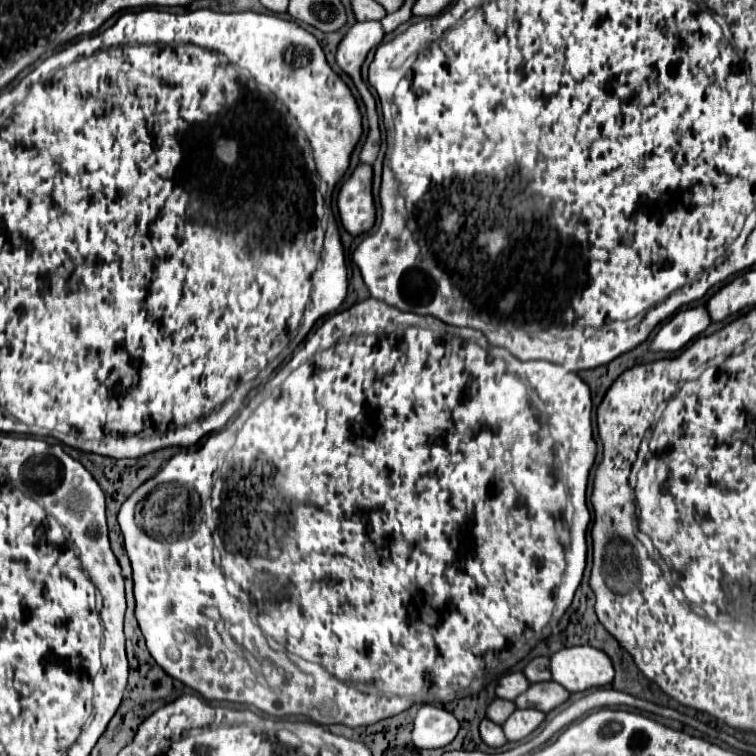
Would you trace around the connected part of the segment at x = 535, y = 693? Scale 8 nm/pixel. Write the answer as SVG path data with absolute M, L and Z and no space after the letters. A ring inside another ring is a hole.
M549 680L549 682L531 684L531 688L523 692L523 696L515 700L515 704L517 708L535 708L541 712L551 712L553 708L567 702L567 698L569 698L569 692L561 684Z

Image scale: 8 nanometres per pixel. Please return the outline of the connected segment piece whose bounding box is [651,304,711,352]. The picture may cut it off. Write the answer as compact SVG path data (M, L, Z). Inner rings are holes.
M693 306L687 310L679 310L669 322L659 328L655 340L651 342L653 352L677 352L685 344L689 344L695 336L699 336L707 326L711 324L711 318L707 316L707 308Z

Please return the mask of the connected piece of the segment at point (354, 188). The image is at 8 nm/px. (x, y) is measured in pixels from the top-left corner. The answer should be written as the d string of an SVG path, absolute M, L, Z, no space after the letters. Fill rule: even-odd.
M359 164L355 168L353 176L339 192L337 206L341 224L351 236L359 236L373 228L377 218L377 210L373 206L373 166Z

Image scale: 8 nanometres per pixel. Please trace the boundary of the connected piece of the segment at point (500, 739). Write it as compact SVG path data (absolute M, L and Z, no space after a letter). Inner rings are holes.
M491 720L481 722L481 738L491 748L499 748L499 746L503 746L507 742L507 738L503 734L503 728L499 724L491 722Z

